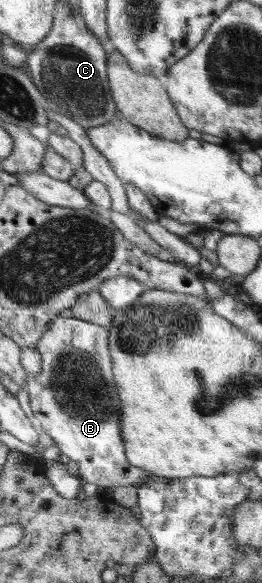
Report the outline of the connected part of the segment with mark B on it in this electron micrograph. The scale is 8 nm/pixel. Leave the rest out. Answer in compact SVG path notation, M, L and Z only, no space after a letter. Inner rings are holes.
M67 314L63 319L57 316L47 326L47 330L37 342L35 349L41 354L41 372L37 376L28 375L25 388L29 394L29 405L33 417L39 421L43 433L49 435L61 453L77 463L79 479L102 487L135 486L151 481L153 475L131 465L126 460L124 443L119 423L121 403L117 397L117 387L113 383L112 361L108 350L109 331L89 321L83 321Z

